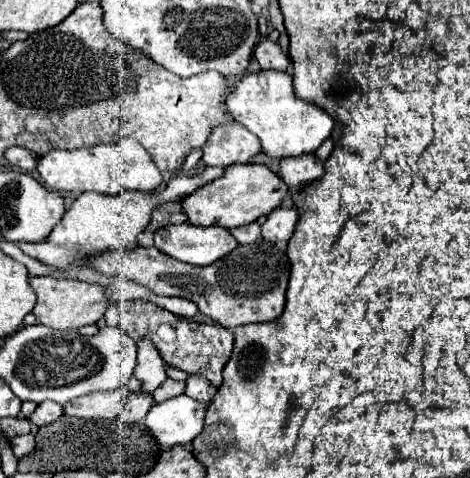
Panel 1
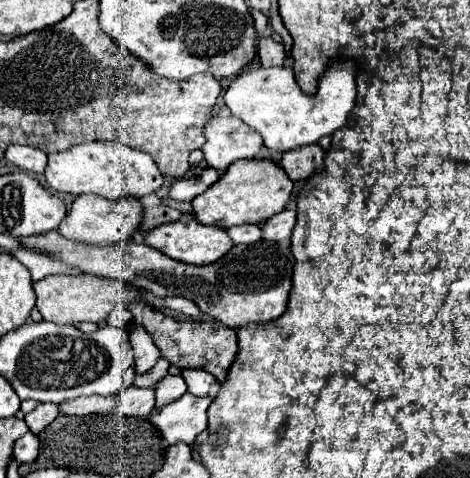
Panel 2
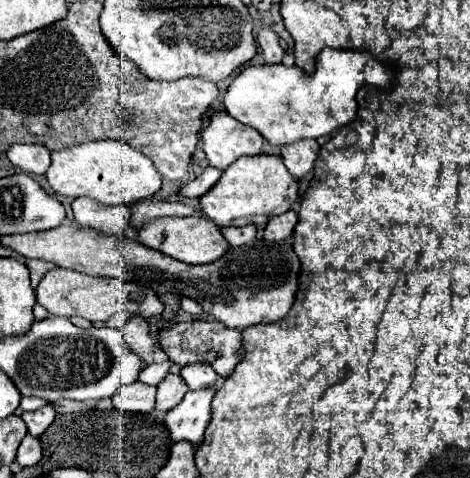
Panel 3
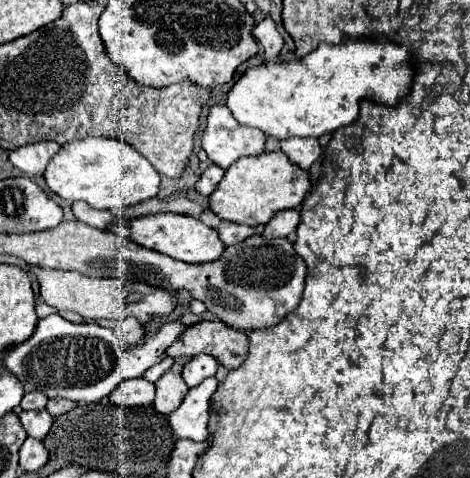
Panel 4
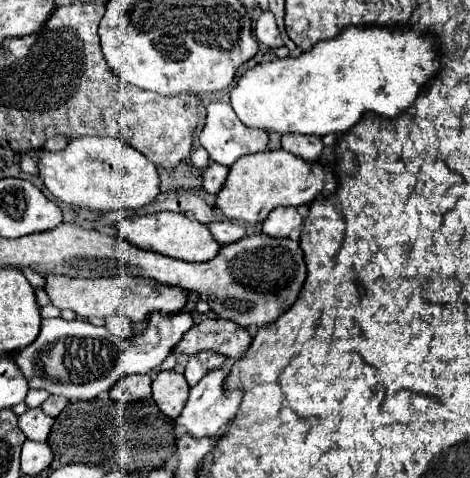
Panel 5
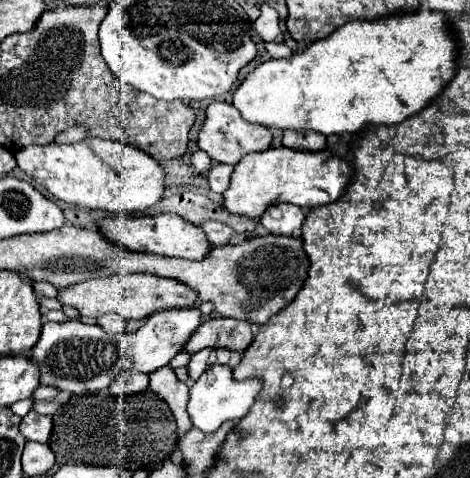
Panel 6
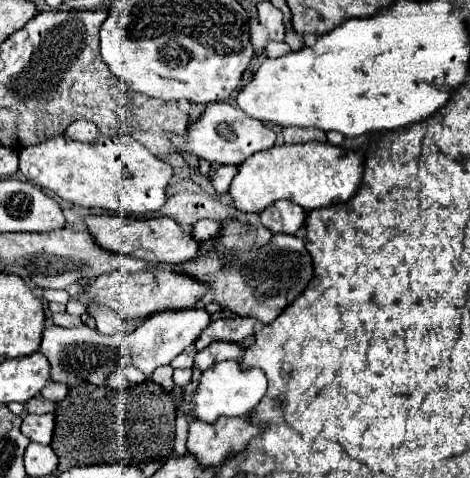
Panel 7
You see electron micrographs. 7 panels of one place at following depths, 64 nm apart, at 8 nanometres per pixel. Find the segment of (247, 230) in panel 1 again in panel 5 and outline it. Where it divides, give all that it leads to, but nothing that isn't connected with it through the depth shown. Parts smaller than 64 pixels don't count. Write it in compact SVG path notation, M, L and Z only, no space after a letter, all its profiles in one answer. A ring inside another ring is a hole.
M210 222L208 224L208 230L212 232L214 240L224 246L224 244L232 244L236 240L240 240L246 230L240 226L240 224L232 224L232 222Z

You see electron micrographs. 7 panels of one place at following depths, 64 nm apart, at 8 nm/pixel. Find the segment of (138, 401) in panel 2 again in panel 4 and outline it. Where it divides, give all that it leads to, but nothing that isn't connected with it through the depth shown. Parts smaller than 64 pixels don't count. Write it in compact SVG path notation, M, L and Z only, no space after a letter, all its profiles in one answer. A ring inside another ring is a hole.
M146 378L124 380L110 396L118 406L148 406L154 402L154 384Z

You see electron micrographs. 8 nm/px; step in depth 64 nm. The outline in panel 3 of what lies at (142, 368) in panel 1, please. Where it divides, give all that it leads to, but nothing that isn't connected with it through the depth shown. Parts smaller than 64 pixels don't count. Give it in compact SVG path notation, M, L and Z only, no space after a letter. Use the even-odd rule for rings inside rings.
M130 318L126 322L126 326L122 328L122 334L124 334L124 340L126 344L140 356L144 356L144 360L148 360L148 364L152 362L152 348L154 348L154 340L150 338L148 334L148 328L150 324L144 320L144 318Z

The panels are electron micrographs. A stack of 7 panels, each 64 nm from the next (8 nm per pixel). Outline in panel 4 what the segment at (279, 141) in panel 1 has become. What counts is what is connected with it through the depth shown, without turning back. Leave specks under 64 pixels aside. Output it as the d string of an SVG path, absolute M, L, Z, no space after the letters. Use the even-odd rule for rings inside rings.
M346 38L340 44L320 44L314 52L292 62L266 62L254 68L248 68L240 80L228 92L226 106L232 110L234 118L240 124L262 130L266 136L284 140L288 136L322 136L336 132L338 128L350 126L360 112L360 102L370 100L374 104L384 104L394 108L406 98L414 84L412 52L402 52L400 44L394 44L384 38Z

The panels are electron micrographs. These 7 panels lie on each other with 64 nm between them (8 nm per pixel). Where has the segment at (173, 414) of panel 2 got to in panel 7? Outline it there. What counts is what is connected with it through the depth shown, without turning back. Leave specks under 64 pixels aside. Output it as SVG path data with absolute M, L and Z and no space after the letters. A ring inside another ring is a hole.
M224 360L204 370L196 394L196 418L214 422L220 416L244 416L252 412L266 394L266 374L260 368L242 368L238 360Z

